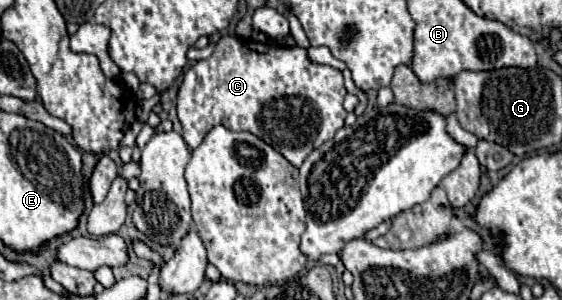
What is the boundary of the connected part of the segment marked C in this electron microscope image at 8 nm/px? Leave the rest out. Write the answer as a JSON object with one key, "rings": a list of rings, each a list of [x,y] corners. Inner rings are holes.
{"rings":[[[226,35],[216,43],[214,53],[208,59],[198,61],[184,75],[178,91],[178,119],[182,123],[182,137],[190,149],[196,149],[214,125],[226,123],[226,127],[232,131],[254,133],[256,137],[270,143],[276,151],[280,151],[294,167],[300,167],[316,147],[330,141],[336,131],[344,127],[344,97],[346,87],[342,73],[328,65],[312,63],[306,55],[306,49],[256,43],[236,35]]]}

